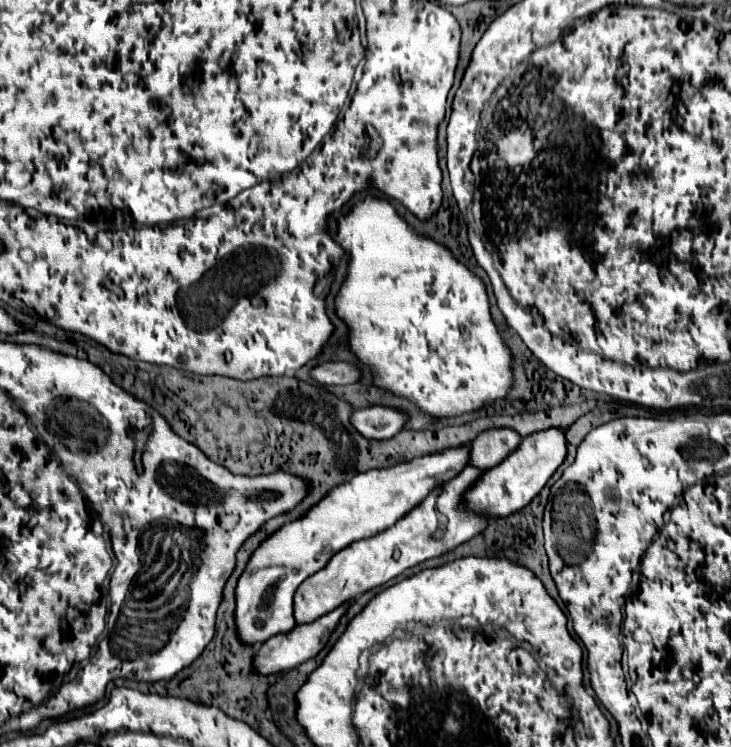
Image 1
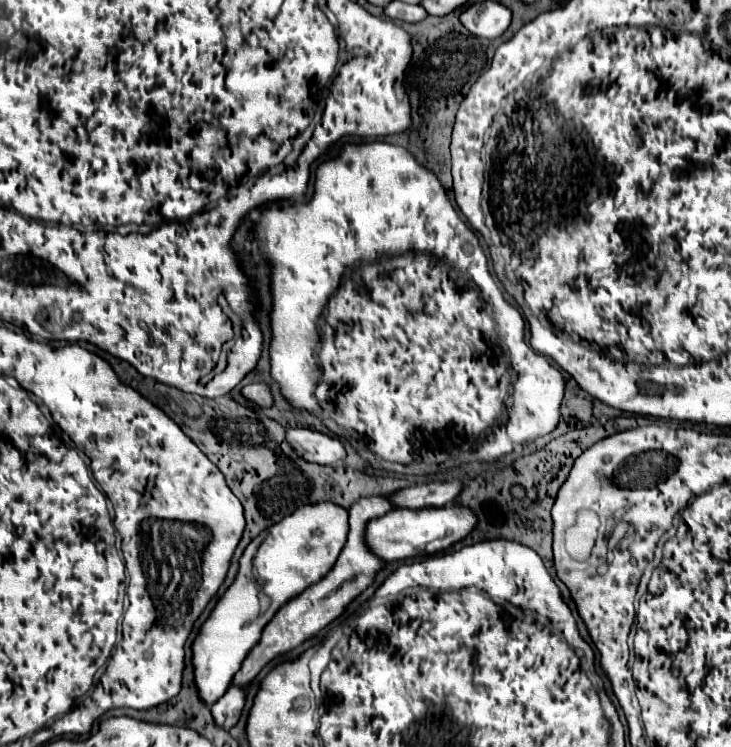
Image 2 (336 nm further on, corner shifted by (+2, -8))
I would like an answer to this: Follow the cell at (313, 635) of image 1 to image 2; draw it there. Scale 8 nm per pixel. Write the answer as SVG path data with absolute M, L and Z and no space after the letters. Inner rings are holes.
M234 685L210 707L214 723L222 729L234 727L240 719L242 709L244 709L244 691Z

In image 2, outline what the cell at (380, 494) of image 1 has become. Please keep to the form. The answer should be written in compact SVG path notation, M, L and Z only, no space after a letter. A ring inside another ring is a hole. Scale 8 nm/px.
M314 503L304 505L296 509L292 515L284 517L280 523L272 525L270 529L262 531L244 551L240 559L240 569L234 579L234 583L228 587L228 591L222 595L222 599L216 603L210 617L202 623L194 643L192 643L192 665L194 665L194 685L198 689L198 697L204 705L214 705L230 687L230 677L238 671L238 665L242 665L242 657L250 653L250 649L256 645L262 629L266 627L266 621L274 617L274 613L286 603L290 597L302 593L310 583L320 581L338 559L338 553L342 551L346 543L348 533L348 511L334 503Z

